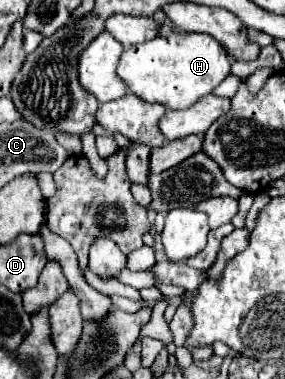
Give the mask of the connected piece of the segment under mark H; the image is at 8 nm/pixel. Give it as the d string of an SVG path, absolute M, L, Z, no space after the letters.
M166 31L168 35L160 35L154 41L146 41L142 45L134 45L124 49L122 57L120 57L120 65L118 65L118 75L126 81L128 89L142 97L144 101L158 101L162 105L166 105L168 109L186 109L190 105L194 105L200 97L212 93L228 75L230 75L230 59L226 55L226 51L222 49L222 45L204 33L174 33L174 31Z

